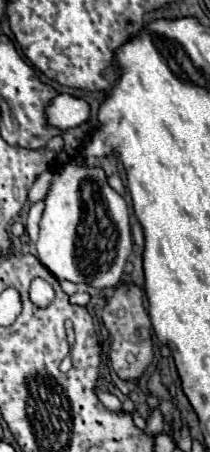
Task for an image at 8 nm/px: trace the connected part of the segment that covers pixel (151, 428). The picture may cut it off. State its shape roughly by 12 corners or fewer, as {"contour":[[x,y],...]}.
{"contour":[[158,410],[148,418],[148,432],[156,436],[164,430],[162,414]]}

